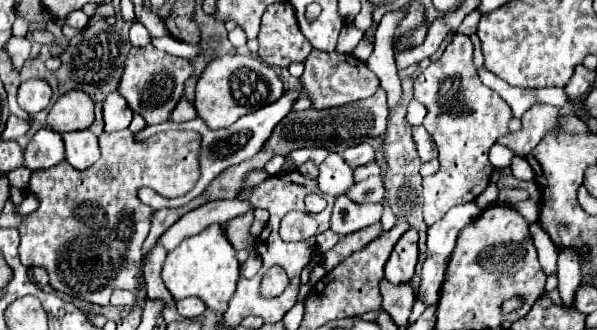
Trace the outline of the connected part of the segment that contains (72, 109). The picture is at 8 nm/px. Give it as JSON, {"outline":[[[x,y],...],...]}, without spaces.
{"outline":[[[69,90],[57,98],[47,114],[47,126],[59,134],[85,130],[93,124],[93,100],[81,90]]]}

